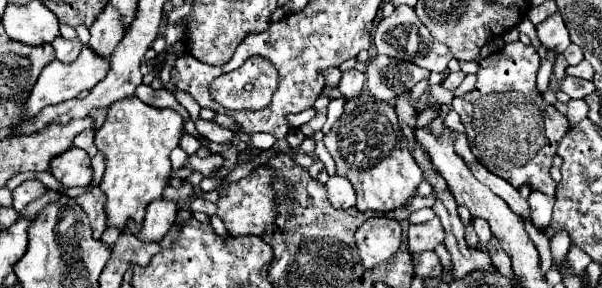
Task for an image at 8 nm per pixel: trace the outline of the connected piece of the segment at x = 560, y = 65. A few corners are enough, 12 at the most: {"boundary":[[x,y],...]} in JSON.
{"boundary":[[562,53],[557,54],[553,67],[553,77],[557,79],[557,87],[565,79],[567,61]]}

